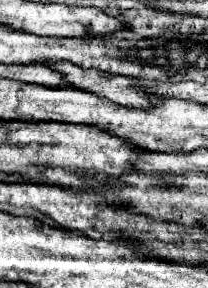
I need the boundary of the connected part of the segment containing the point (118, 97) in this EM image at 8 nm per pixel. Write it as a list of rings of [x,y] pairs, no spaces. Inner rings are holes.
[[[43,62],[51,70],[59,70],[59,74],[77,90],[93,92],[99,98],[107,98],[121,106],[151,106],[159,98],[149,96],[143,90],[133,90],[133,78],[127,76],[113,76],[109,72],[101,72],[95,68],[81,68],[71,62]]]

